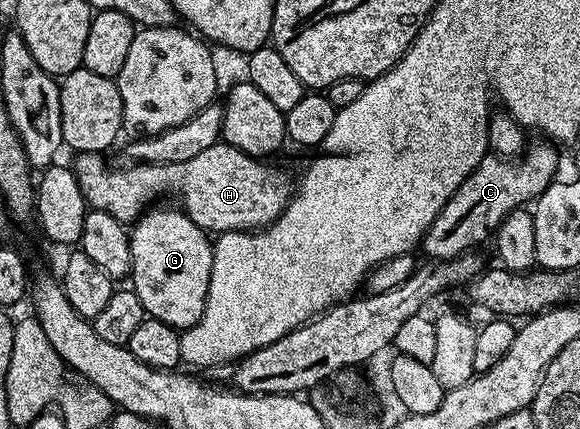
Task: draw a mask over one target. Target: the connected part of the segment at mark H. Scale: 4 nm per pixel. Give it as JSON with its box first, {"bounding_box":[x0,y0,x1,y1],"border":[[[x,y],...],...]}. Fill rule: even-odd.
{"bounding_box":[73,142,293,232],"border":[[[222,142],[201,150],[201,154],[196,154],[186,162],[172,164],[128,163],[127,168],[110,168],[107,158],[98,152],[80,152],[74,157],[73,171],[88,205],[97,210],[105,210],[105,214],[109,214],[111,219],[119,220],[128,226],[134,225],[144,211],[158,201],[155,200],[158,196],[180,196],[183,199],[182,211],[204,232],[250,232],[272,224],[285,211],[293,195],[293,180],[291,184],[290,178],[281,169],[270,168],[262,159],[245,154],[232,144]]]}

